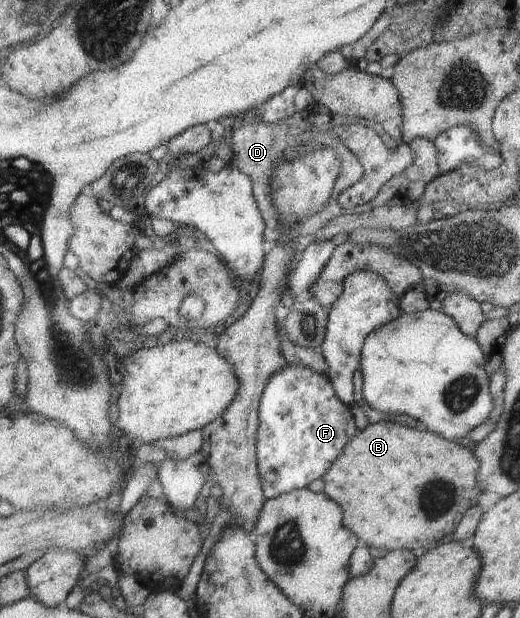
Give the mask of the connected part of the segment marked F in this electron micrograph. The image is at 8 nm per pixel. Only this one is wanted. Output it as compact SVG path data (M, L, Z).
M289 363L277 372L267 386L260 412L261 428L258 441L258 460L264 481L267 500L277 499L309 486L317 479L324 479L329 468L343 455L346 447L360 434L352 407L339 397L334 382L328 375L315 371L308 365Z

